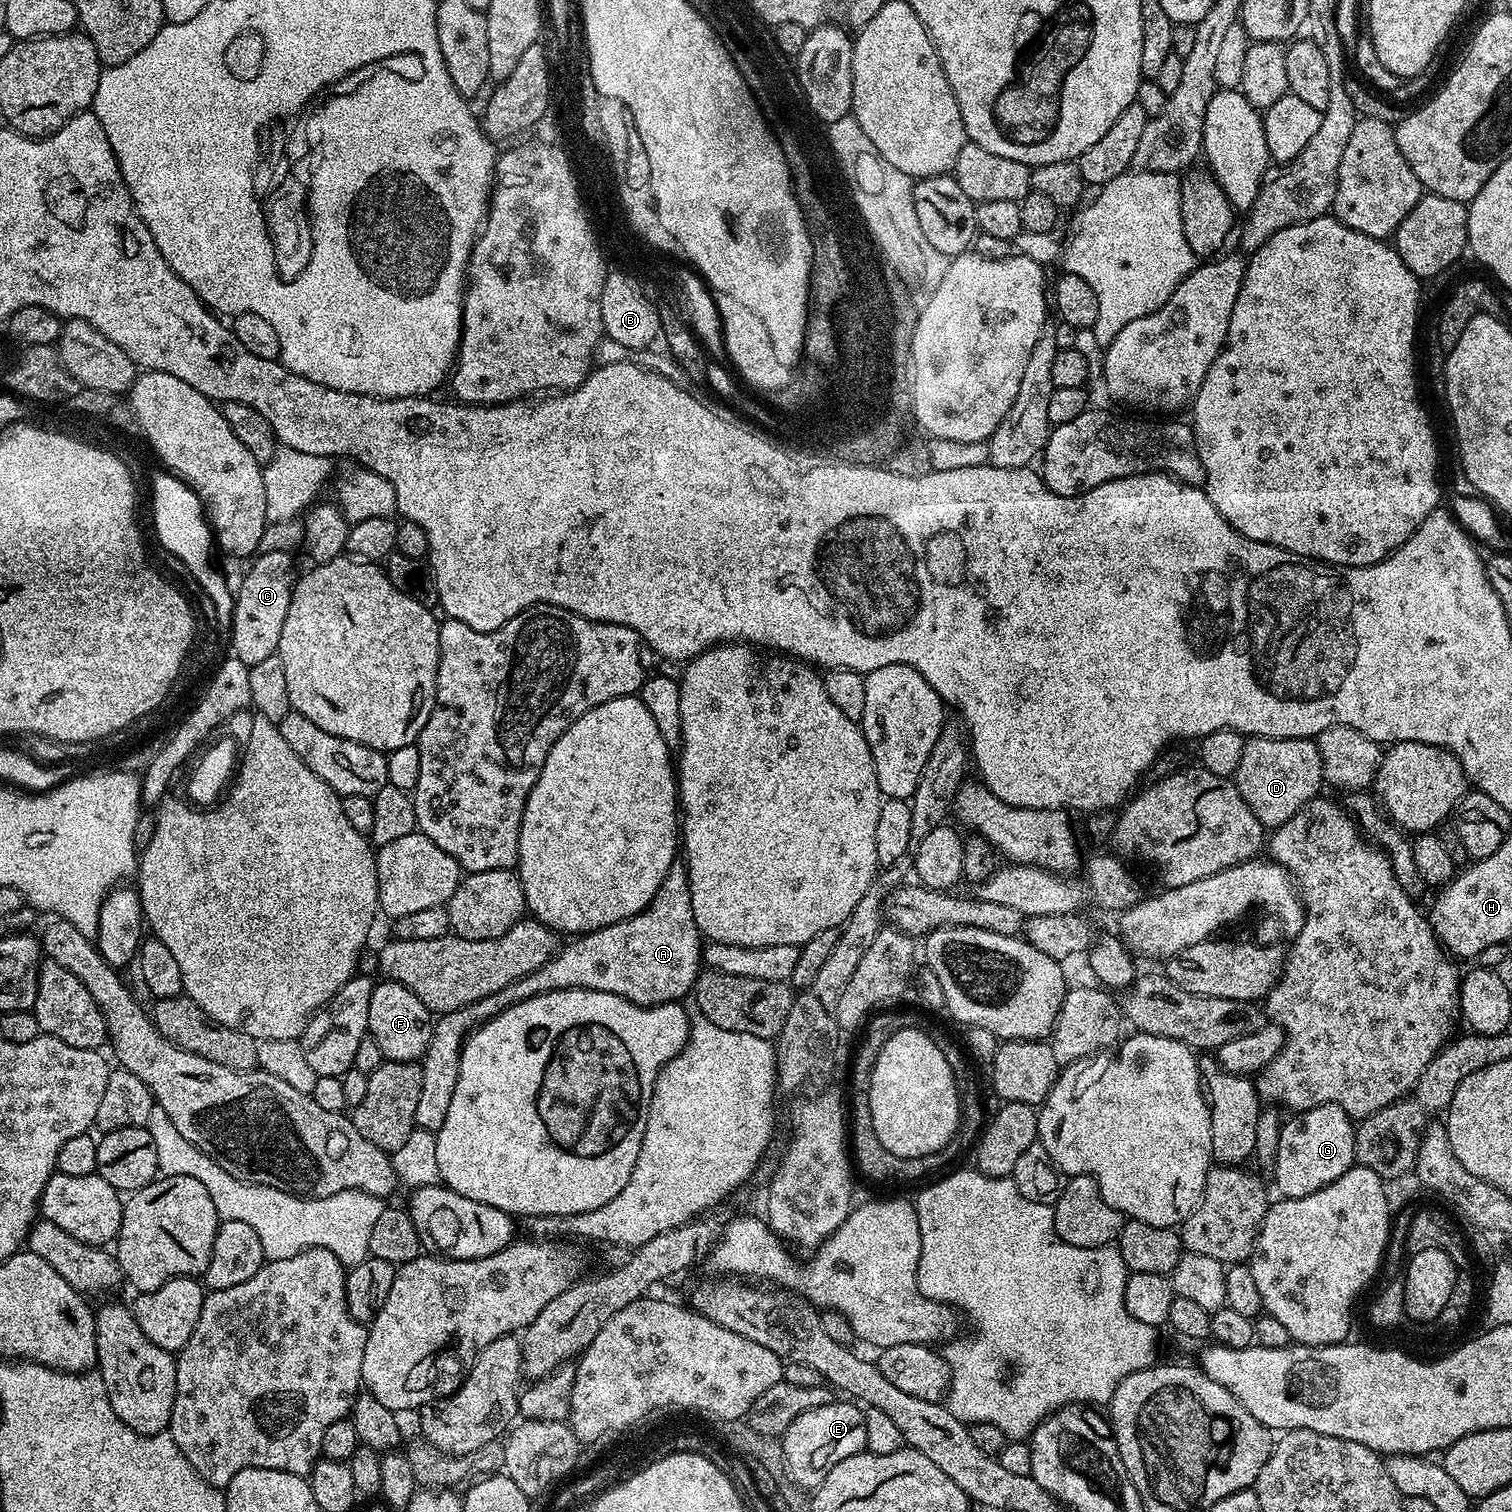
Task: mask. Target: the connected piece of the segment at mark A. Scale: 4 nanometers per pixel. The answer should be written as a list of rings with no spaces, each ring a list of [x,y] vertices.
[[[678,858],[666,870],[666,878],[662,878],[662,886],[658,886],[658,894],[638,914],[628,920],[614,922],[605,928],[577,935],[568,945],[561,947],[538,970],[518,978],[518,982],[510,982],[502,990],[482,998],[465,1008],[443,1013],[433,1023],[430,1046],[422,1057],[422,1094],[418,1098],[418,1106],[414,1110],[416,1128],[437,1132],[446,1122],[446,1113],[450,1110],[450,1101],[454,1099],[454,1086],[458,1086],[458,1070],[460,1069],[460,1051],[470,1033],[481,1024],[492,1020],[501,1012],[526,998],[534,998],[539,992],[553,992],[567,988],[585,988],[586,990],[602,990],[606,994],[618,994],[618,998],[626,998],[643,1008],[652,1008],[655,1004],[671,1004],[683,1001],[684,995],[691,993],[696,987],[696,978],[702,971],[702,937],[698,930],[698,922],[694,922],[694,906],[690,903],[690,878],[688,865]]]

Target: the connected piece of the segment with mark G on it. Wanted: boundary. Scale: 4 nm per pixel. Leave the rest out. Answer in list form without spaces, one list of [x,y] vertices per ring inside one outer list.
[[[1323,1104],[1314,1106],[1305,1112],[1297,1112],[1289,1115],[1280,1125],[1280,1137],[1278,1138],[1278,1158],[1276,1165],[1270,1170],[1270,1176],[1276,1179],[1276,1188],[1279,1195],[1286,1200],[1294,1198],[1306,1198],[1306,1194],[1314,1194],[1330,1182],[1342,1178],[1348,1168],[1356,1164],[1356,1124],[1353,1117],[1342,1110],[1337,1104]]]

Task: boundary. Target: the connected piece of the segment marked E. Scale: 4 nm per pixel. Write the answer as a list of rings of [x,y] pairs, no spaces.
[[[833,1402],[818,1406],[818,1410],[806,1410],[806,1414],[798,1414],[798,1418],[790,1422],[782,1437],[782,1464],[791,1483],[805,1490],[815,1489],[824,1480],[824,1475],[842,1462],[842,1458],[865,1451],[864,1412],[855,1403],[844,1403],[848,1404]]]

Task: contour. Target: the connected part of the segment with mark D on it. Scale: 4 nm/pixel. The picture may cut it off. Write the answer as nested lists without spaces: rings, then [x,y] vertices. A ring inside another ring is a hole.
[[[1254,736],[1245,739],[1242,750],[1242,762],[1238,762],[1238,770],[1235,774],[1235,782],[1240,791],[1240,796],[1246,798],[1246,806],[1254,810],[1254,818],[1262,822],[1266,830],[1274,830],[1294,818],[1294,814],[1302,811],[1311,800],[1317,799],[1320,784],[1325,783],[1322,770],[1322,758],[1315,739],[1305,738],[1266,738]]]

